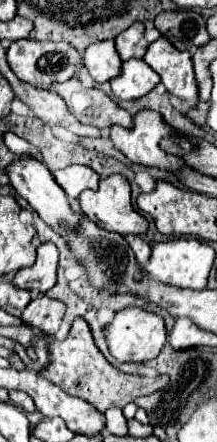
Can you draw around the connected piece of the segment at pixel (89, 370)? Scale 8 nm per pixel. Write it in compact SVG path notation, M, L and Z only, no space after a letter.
M80 317L72 323L72 329L70 329L66 341L50 343L48 351L50 351L52 361L40 375L54 381L68 395L80 397L80 399L92 403L100 413L104 413L108 407L124 407L126 403L134 401L136 397L150 395L150 393L164 389L168 385L168 375L156 375L156 377L126 375L126 373L120 373L116 367L112 367L104 359L104 355L98 351L88 323Z

